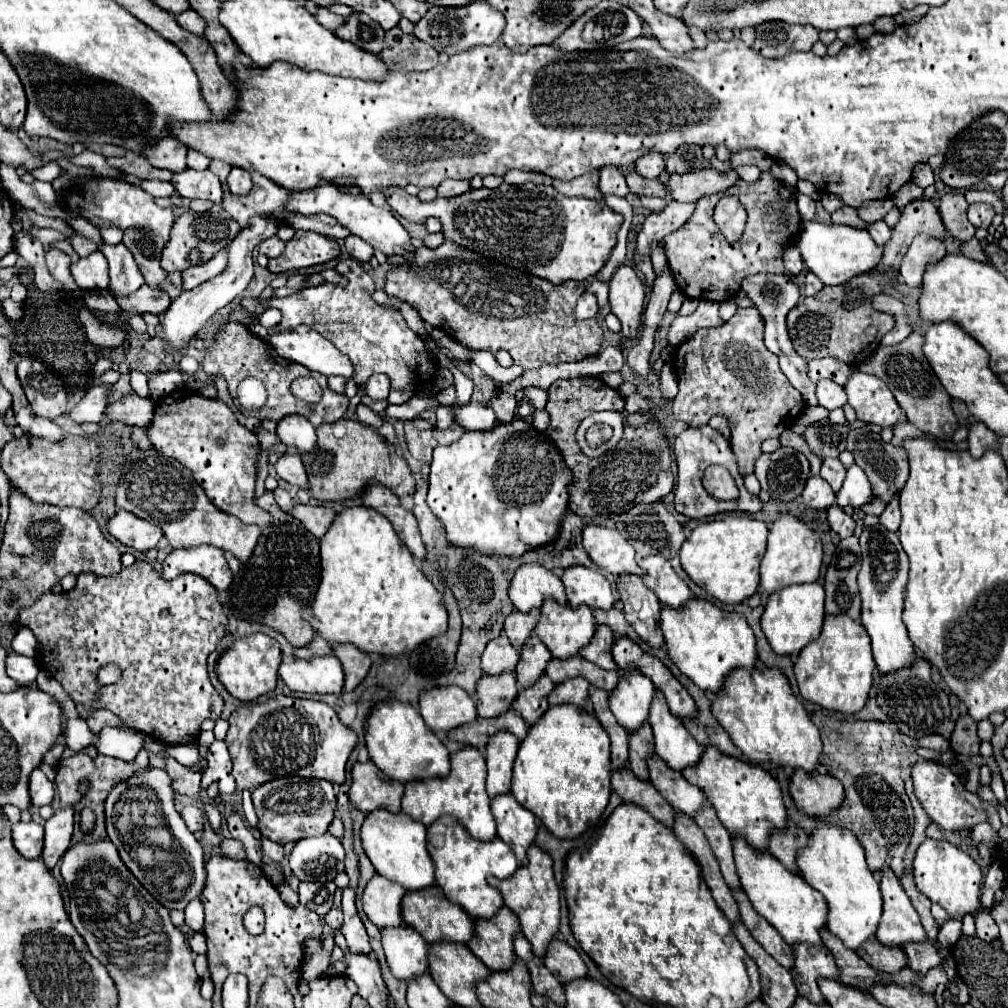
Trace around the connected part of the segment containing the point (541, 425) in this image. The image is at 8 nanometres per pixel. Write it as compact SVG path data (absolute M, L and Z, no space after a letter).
M542 409L542 411L534 411L534 421L532 421L532 425L538 429L538 431L546 431L546 427L550 425L550 415L548 415L548 411L546 409Z

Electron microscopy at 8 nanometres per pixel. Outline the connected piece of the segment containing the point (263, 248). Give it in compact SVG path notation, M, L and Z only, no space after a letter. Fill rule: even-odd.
M270 237L270 239L266 239L266 241L260 243L258 253L264 253L266 257L278 257L278 255L282 255L284 247L286 247L286 243L284 243L282 239L278 239L278 237Z

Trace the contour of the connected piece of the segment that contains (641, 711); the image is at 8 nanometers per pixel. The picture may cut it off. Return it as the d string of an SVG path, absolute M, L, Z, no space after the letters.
M622 673L618 689L610 693L610 711L618 723L628 731L636 731L646 719L650 701L654 695L654 683L642 673Z

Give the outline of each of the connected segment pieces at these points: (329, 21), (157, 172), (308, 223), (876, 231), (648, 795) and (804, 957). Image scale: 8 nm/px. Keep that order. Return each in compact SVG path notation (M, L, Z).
M318 9L318 15L316 15L316 19L320 21L320 25L324 25L326 29L330 29L330 31L336 31L340 25L342 25L342 21L344 21L344 17L340 17L340 15L336 15L336 13L330 13L328 9Z
M126 151L124 157L106 157L106 161L112 169L136 175L140 179L160 179L160 181L170 181L172 179L172 171L150 167L150 163L138 153Z
M290 215L286 217L284 221L286 225L292 225L294 229L304 229L304 231L316 231L316 233L322 233L326 237L334 237L334 239L344 239L350 231L348 229L342 229L342 225L338 225L338 221L330 215Z
M876 221L876 223L868 223L866 225L868 233L872 235L874 241L878 241L878 245L884 245L888 239L890 239L890 227L884 223L884 221Z
M618 769L612 773L612 789L630 803L644 807L654 819L664 823L666 827L674 825L674 809L672 805L650 785L650 781L638 781L630 769Z
M794 945L794 969L790 973L794 977L798 993L822 1005L826 1001L818 989L818 979L836 979L838 967L834 963L832 953L826 947L810 949L810 945Z

